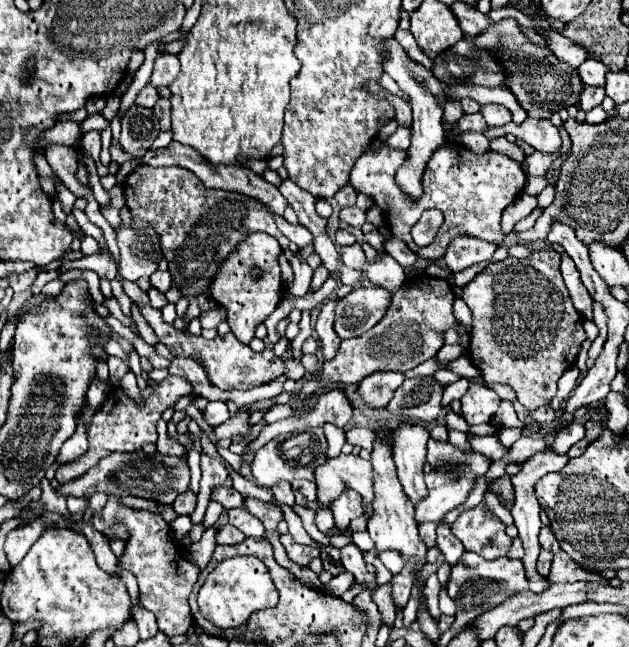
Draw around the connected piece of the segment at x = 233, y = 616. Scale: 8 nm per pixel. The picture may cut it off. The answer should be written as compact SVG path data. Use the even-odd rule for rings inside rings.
M234 557L218 563L218 567L208 573L198 593L198 607L202 615L218 629L240 627L252 613L272 609L274 605L278 605L278 591L272 583L268 567L258 557Z

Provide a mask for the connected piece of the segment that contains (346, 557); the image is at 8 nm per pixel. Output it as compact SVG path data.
M348 543L346 547L340 549L340 561L346 567L346 571L350 571L356 577L356 583L368 583L368 587L372 587L372 589L376 587L374 575L370 575L366 571L366 563L364 563L362 551L354 543Z

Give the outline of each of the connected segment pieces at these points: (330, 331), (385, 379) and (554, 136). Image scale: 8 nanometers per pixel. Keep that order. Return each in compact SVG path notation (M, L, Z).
M338 299L326 301L322 305L322 311L320 311L320 317L318 317L318 323L316 323L316 333L318 333L320 345L322 345L324 359L332 359L336 355L336 349L338 349L340 341L342 341L336 335L336 331L334 331L334 309L336 309L336 303L338 303Z
M376 373L360 383L360 393L370 407L386 407L392 393L402 385L402 373Z
M526 117L524 123L516 125L514 121L510 121L502 129L504 129L504 133L512 133L514 137L524 139L526 143L530 143L532 147L536 147L538 151L544 151L544 153L558 151L560 143L562 143L558 129L548 119Z

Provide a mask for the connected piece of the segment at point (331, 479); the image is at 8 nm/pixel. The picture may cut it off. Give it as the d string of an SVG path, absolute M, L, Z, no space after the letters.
M338 455L334 459L326 459L324 465L316 467L314 479L318 487L318 503L334 501L344 489L354 489L362 495L364 511L372 503L372 465L358 455Z

